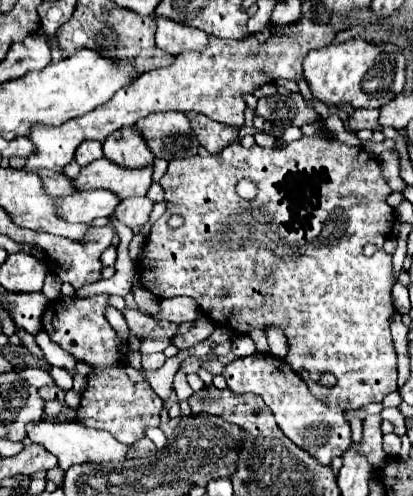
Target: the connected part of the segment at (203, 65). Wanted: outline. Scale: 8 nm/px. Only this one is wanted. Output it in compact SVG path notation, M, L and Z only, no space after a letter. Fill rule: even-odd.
M299 20L299 24L291 26L267 26L245 40L221 40L209 36L209 48L203 52L183 52L181 56L175 56L173 66L145 72L133 84L121 88L107 104L97 106L85 116L73 118L63 126L33 126L29 140L37 152L27 158L25 170L63 170L73 160L73 154L83 140L103 142L115 130L133 126L137 120L155 112L205 114L215 122L241 128L245 124L245 100L239 94L241 90L253 92L277 78L299 80L303 76L303 58L311 50L331 44L333 38L333 26L315 24L311 20Z

